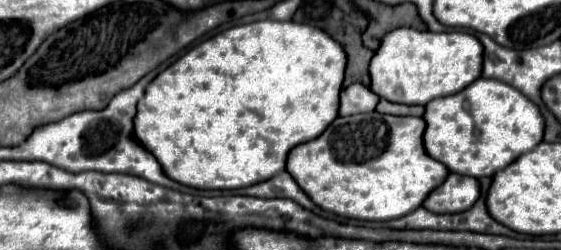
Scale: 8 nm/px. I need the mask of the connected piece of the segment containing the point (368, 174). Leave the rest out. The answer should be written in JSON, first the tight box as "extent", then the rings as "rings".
{"extent":[287,111,449,221],"rings":[[[377,111],[337,117],[321,137],[293,147],[287,155],[287,171],[297,185],[311,197],[321,209],[359,221],[389,221],[421,207],[425,197],[449,175],[447,167],[431,159],[423,149],[425,121],[421,117],[395,117],[381,115]]]}

